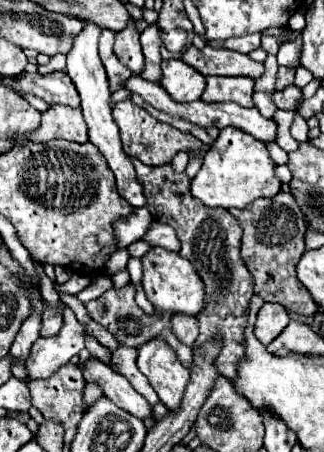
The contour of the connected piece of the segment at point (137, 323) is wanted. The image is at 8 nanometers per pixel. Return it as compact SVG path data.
M132 283L126 285L126 287L122 287L122 289L118 289L118 291L108 289L108 291L106 291L104 295L100 295L98 299L88 301L88 303L86 303L86 309L88 309L88 315L90 315L96 323L100 323L102 327L106 327L106 329L114 335L114 339L116 339L120 345L124 345L124 347L134 347L134 349L138 349L138 347L142 347L144 343L148 343L150 339L162 335L162 337L166 339L166 343L168 343L168 345L174 349L174 353L178 355L178 361L180 361L186 369L192 369L192 365L194 365L192 349L186 347L186 345L182 345L182 343L178 343L178 339L174 337L174 333L170 331L170 327L166 327L166 323L170 323L170 317L172 317L172 315L162 315L162 313L154 313L152 317L144 315L144 311L134 303L134 285L132 285Z

